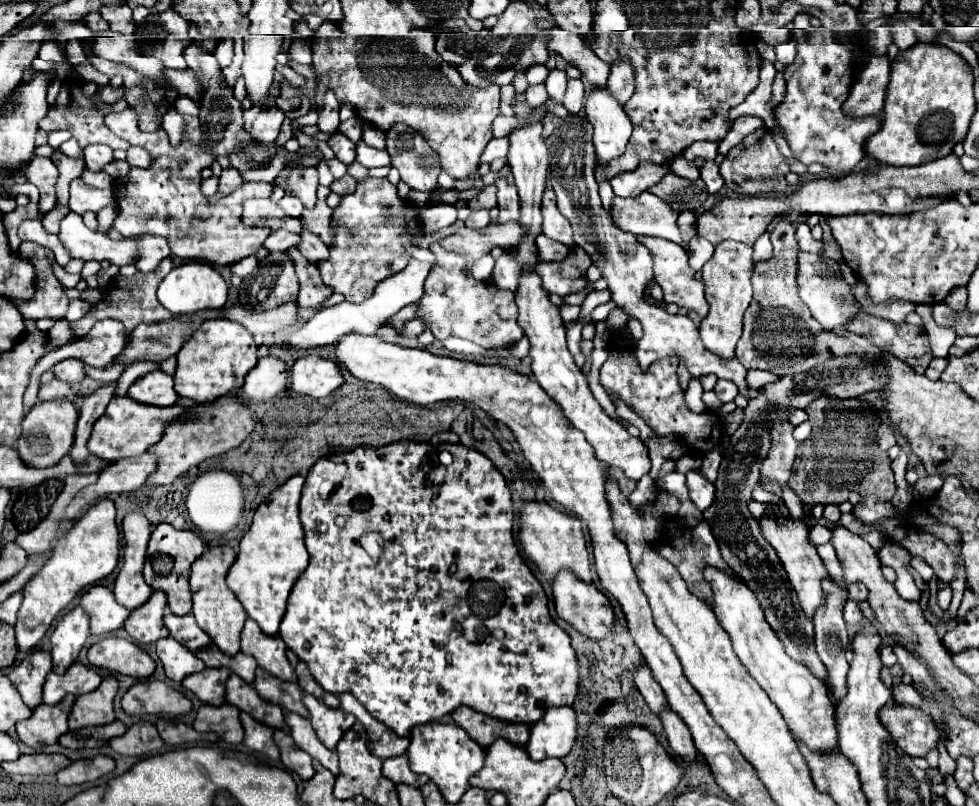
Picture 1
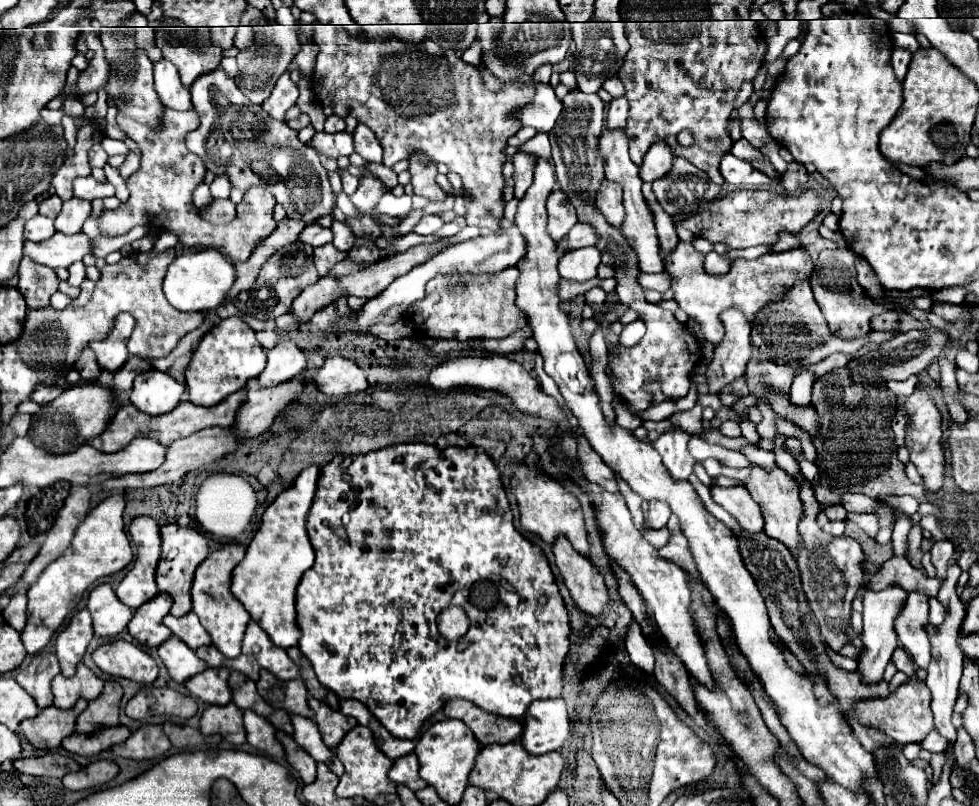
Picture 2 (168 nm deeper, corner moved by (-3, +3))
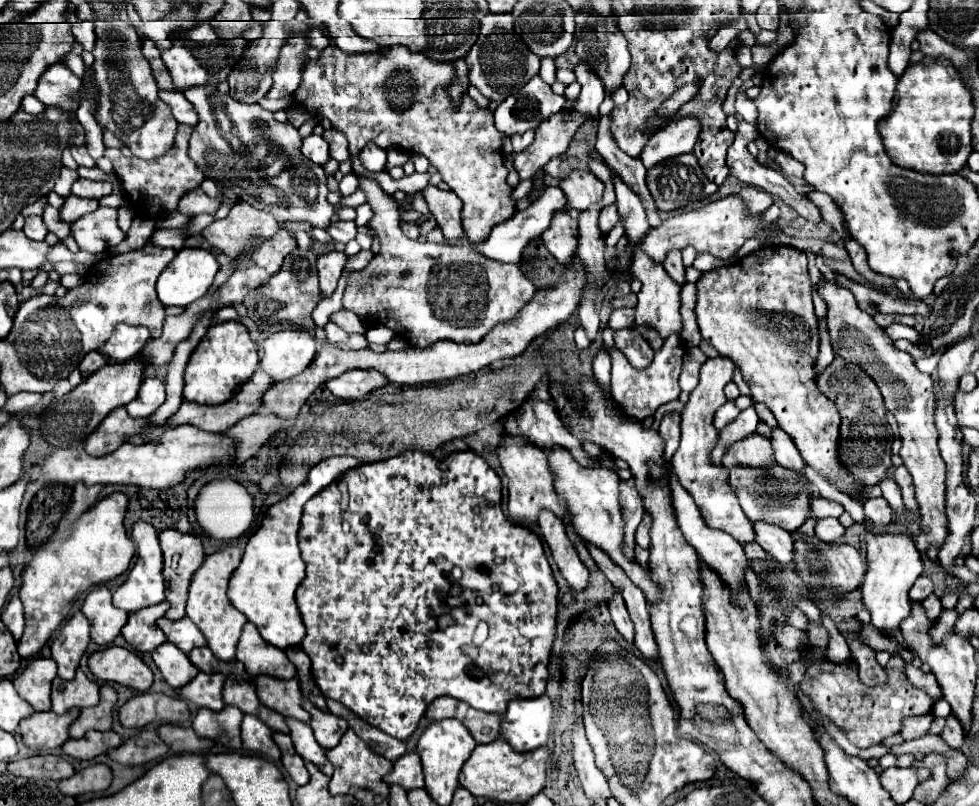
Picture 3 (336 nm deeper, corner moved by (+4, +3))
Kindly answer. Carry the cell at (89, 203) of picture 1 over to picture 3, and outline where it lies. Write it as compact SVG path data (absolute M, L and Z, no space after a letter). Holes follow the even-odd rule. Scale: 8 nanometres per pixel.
M76 180L72 186L72 194L82 198L102 198L112 192L112 182L96 182L96 180Z

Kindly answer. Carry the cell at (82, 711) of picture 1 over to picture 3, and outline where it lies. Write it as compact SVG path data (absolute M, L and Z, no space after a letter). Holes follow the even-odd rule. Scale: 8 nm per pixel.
M104 684L100 688L100 702L94 708L84 708L78 720L70 726L70 738L82 738L88 730L110 730L112 710L116 706L116 692L112 686Z

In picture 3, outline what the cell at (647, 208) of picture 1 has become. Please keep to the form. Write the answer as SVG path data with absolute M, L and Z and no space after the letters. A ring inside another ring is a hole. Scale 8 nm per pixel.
M572 170L566 178L560 180L560 188L570 200L570 206L580 212L590 204L596 204L596 200L602 198L604 192L604 184L588 170Z

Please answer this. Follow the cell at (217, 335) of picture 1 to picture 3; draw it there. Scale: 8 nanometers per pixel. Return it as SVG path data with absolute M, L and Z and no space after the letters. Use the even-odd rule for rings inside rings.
M230 320L220 322L208 328L206 336L194 350L190 364L186 368L186 386L184 386L184 400L196 404L224 404L234 398L236 390L252 378L258 368L258 348L250 340L248 330L244 324Z

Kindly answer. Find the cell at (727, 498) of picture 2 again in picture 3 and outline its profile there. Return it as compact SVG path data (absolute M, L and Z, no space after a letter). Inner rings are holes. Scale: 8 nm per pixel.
M754 522L754 530L756 530L756 542L772 554L774 560L778 560L780 564L790 564L794 558L794 540L790 536L790 532L786 532L784 528L778 526L770 526L768 522Z

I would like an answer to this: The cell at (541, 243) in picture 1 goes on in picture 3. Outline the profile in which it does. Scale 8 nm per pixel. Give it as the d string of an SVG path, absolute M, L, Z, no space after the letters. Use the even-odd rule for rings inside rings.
M610 204L608 208L604 208L602 212L600 212L600 228L602 228L602 232L604 234L608 234L612 228L614 228L614 224L618 222L618 208L616 208L616 204Z

